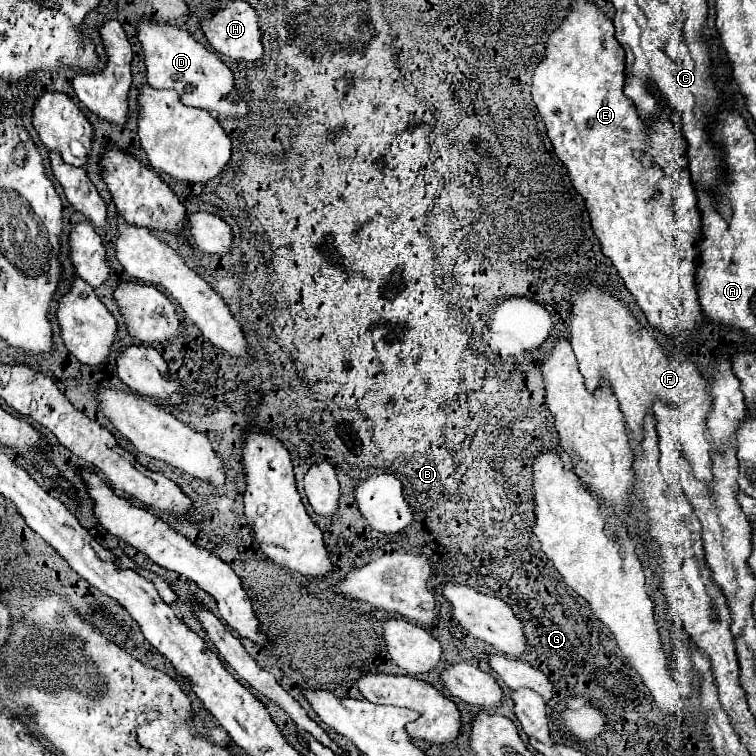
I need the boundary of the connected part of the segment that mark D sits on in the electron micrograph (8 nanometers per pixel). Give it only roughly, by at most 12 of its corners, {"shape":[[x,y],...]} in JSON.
{"shape":[[138,23],[146,79],[242,119],[234,73],[188,31]]}

